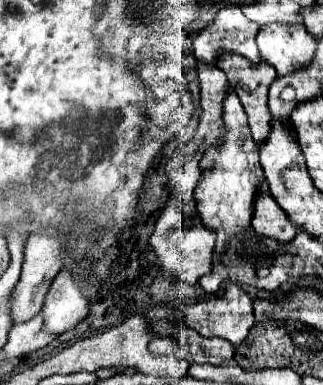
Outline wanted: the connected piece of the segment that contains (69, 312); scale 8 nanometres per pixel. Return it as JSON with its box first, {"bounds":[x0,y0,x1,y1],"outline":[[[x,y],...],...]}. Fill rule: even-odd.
{"bounds":[42,270,88,334],"outline":[[[60,270],[54,278],[42,306],[44,326],[52,334],[62,334],[74,328],[88,316],[88,300],[78,288],[70,270]]]}

